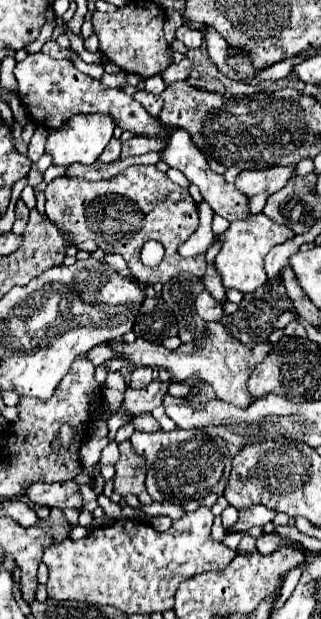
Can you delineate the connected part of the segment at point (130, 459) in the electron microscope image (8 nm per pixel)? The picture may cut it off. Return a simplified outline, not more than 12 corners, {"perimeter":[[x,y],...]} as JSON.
{"perimeter":[[130,441],[118,443],[114,491],[136,495],[150,505],[144,487],[146,465],[130,449]]}

